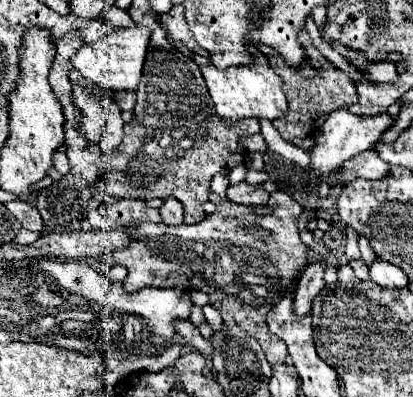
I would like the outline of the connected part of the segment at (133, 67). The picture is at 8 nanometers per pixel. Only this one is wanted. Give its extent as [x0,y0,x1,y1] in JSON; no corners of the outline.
[71,27,151,91]

